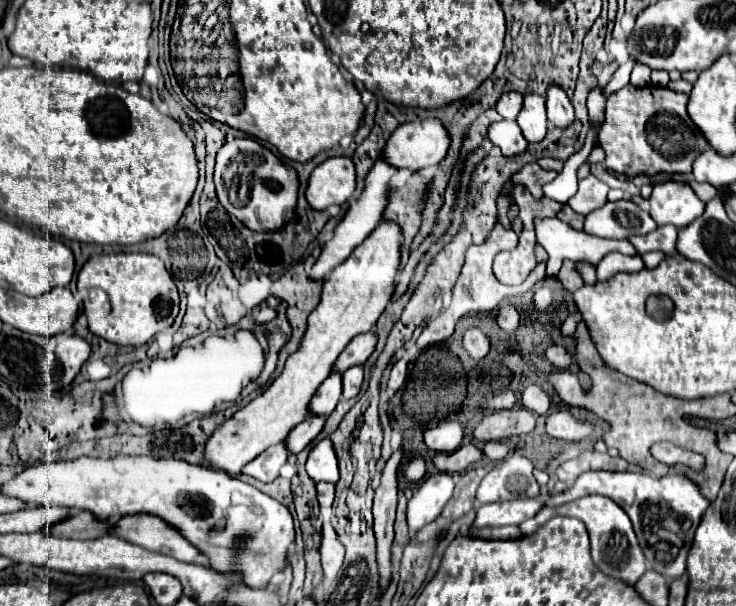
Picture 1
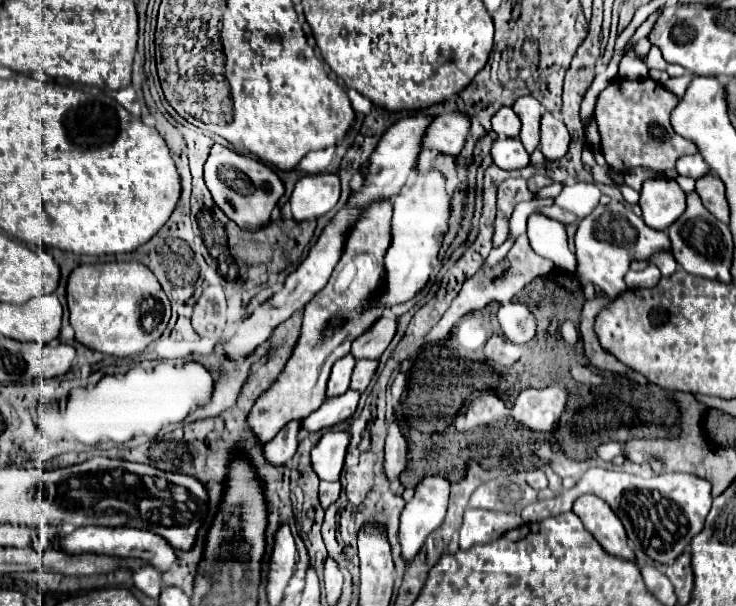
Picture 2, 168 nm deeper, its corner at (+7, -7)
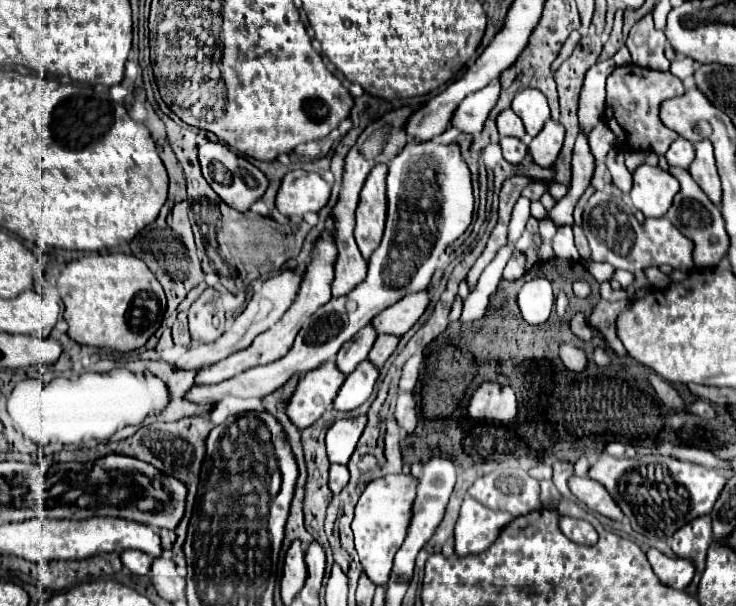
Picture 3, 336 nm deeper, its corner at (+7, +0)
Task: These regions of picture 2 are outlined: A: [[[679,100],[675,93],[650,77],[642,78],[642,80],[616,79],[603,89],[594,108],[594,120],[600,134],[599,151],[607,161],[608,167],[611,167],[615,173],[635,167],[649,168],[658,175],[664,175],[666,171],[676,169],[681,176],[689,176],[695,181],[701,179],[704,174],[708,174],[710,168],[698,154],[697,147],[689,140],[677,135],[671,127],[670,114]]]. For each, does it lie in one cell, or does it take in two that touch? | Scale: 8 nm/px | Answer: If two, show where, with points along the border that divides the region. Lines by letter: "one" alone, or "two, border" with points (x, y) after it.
A: two, border (697, 153), (683, 155), (675, 163), (676, 168)

